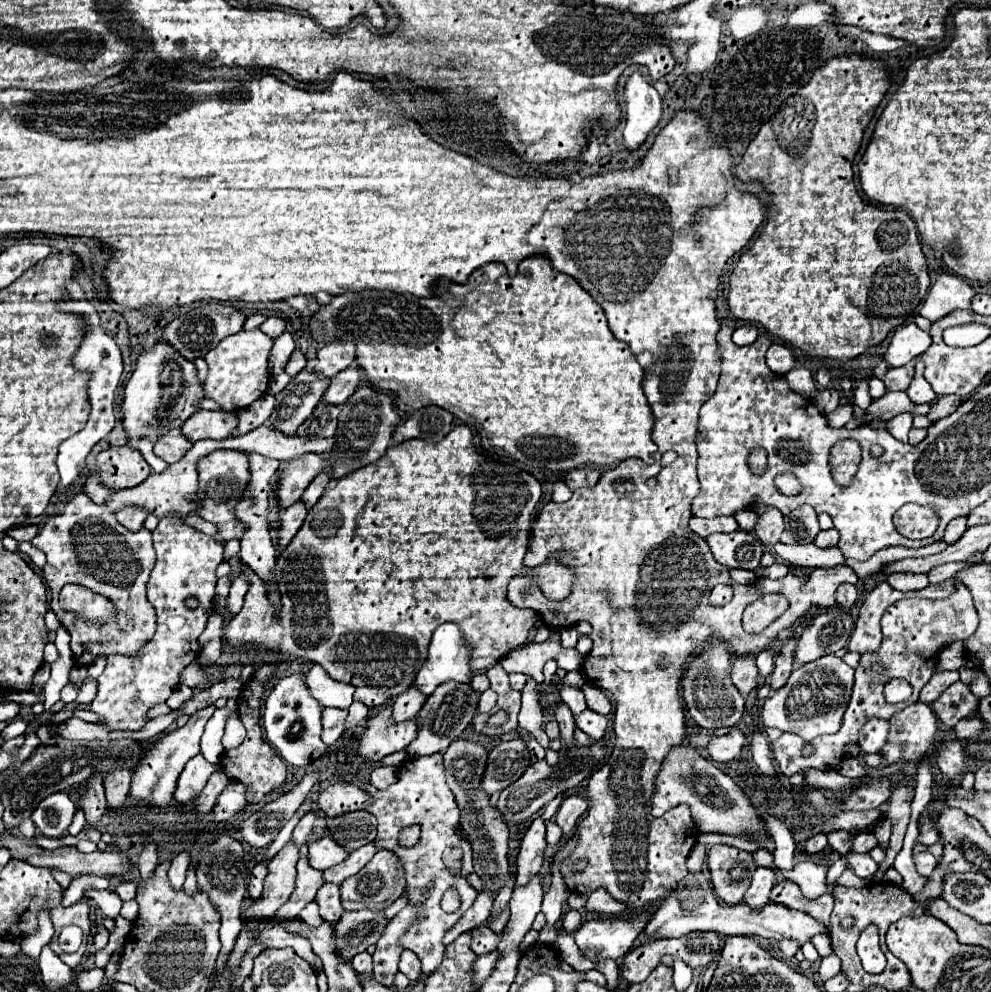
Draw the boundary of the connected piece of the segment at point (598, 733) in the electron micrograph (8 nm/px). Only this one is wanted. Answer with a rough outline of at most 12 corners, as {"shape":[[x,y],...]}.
{"shape":[[583,711],[575,723],[591,739],[605,735],[607,717]]}

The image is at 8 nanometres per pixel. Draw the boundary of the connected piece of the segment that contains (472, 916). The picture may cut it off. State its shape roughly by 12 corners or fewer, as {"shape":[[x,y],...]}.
{"shape":[[479,893],[475,903],[445,934],[443,944],[483,925],[489,919],[493,895]]}

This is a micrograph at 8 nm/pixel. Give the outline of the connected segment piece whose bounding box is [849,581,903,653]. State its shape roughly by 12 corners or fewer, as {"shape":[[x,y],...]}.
{"shape":[[887,581],[863,601],[849,651],[877,651],[881,617],[903,593]]}

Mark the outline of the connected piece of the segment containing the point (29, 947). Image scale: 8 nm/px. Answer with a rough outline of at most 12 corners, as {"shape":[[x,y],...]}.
{"shape":[[43,909],[35,935],[21,939],[23,953],[37,963],[51,941],[53,925]]}

